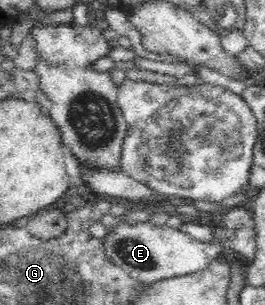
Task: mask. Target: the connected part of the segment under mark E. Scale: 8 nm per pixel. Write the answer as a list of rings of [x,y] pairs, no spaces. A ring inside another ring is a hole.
[[[148,220],[135,224],[120,222],[107,234],[105,250],[117,266],[145,286],[199,272],[223,251],[218,241],[204,243],[178,231],[174,223],[157,227]]]

